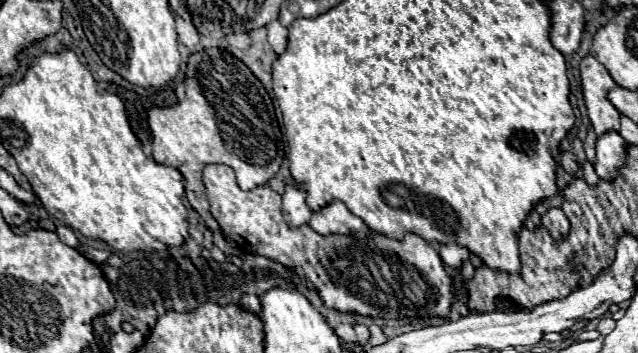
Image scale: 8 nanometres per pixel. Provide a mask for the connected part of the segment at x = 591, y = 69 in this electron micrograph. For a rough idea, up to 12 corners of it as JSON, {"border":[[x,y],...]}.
{"border":[[594,58],[580,62],[582,94],[596,136],[620,130],[614,80]]}

